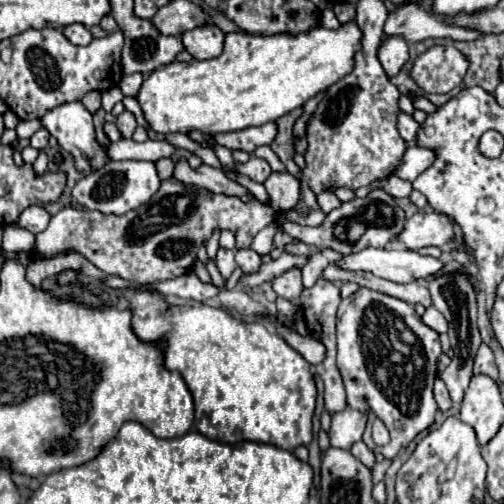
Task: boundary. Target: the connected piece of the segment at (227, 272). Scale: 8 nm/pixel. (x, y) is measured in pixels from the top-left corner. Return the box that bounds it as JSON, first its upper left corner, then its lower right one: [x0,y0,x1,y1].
[217,248,237,280]

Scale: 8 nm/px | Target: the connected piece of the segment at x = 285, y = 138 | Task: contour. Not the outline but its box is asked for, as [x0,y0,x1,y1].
[271,108,302,176]

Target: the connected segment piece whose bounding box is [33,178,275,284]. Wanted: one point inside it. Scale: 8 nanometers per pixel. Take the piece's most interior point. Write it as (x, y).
(160, 241)

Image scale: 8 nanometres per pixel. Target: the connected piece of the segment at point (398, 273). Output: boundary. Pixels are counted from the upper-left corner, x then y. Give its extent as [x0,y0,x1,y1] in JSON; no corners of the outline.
[339,248,443,284]

